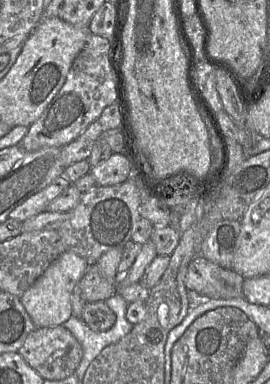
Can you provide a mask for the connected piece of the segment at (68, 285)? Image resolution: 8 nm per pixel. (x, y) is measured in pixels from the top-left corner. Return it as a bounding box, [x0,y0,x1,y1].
[21,252,89,328]

